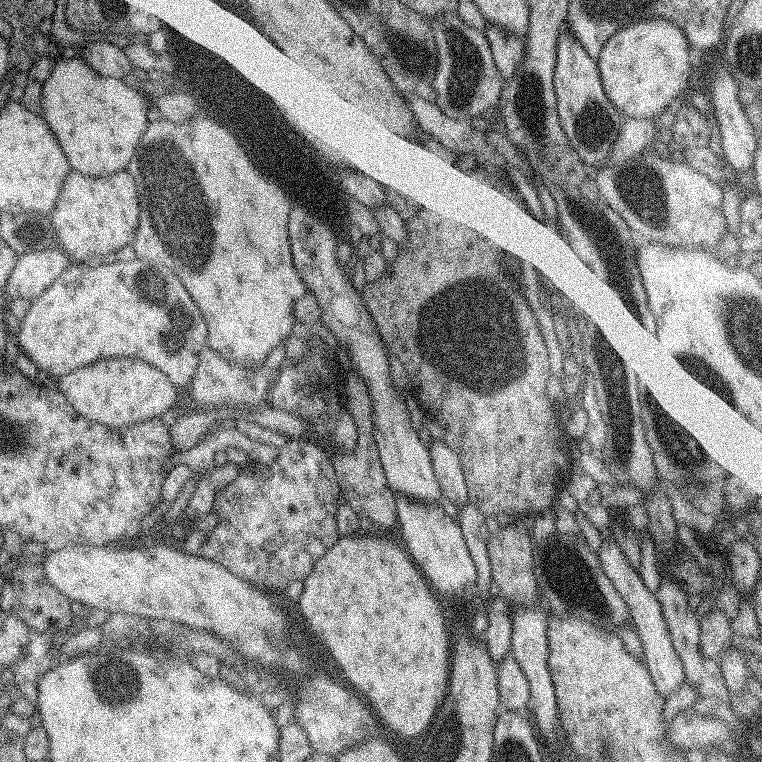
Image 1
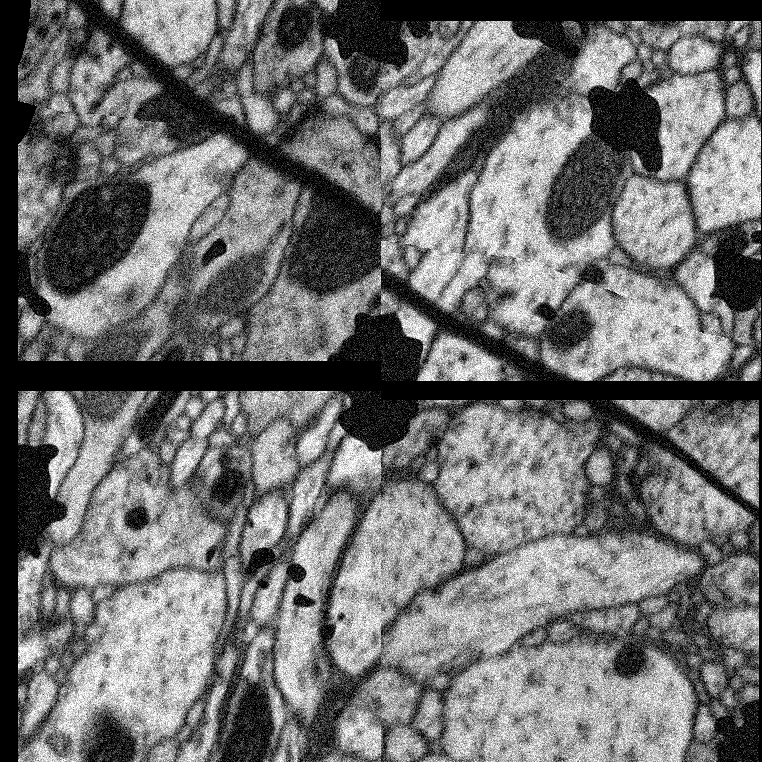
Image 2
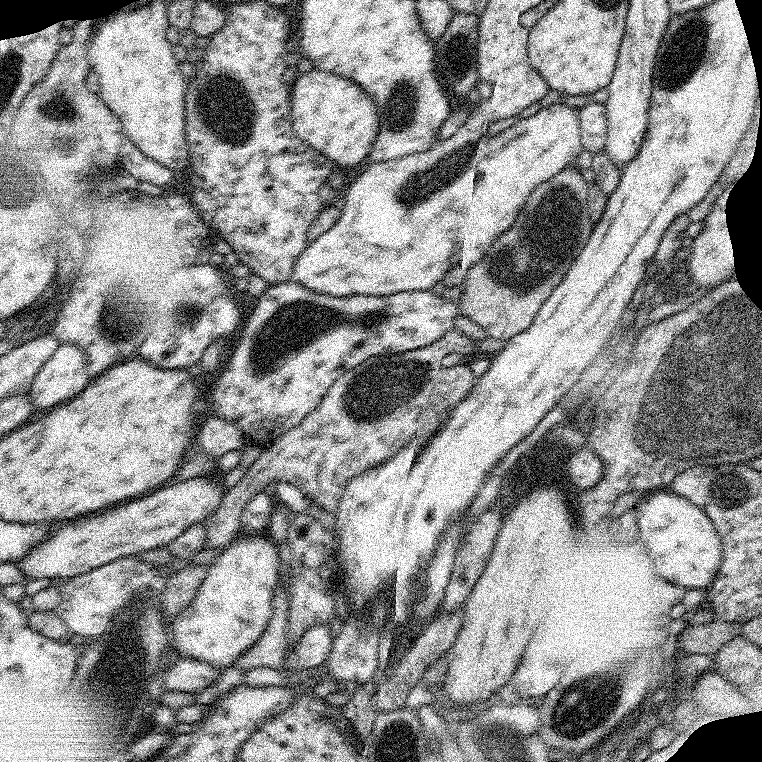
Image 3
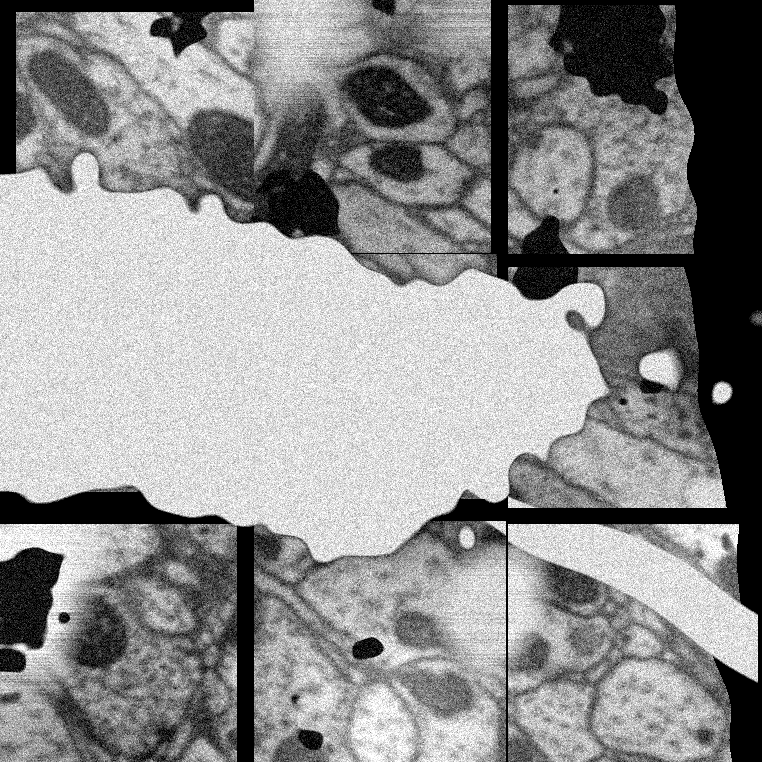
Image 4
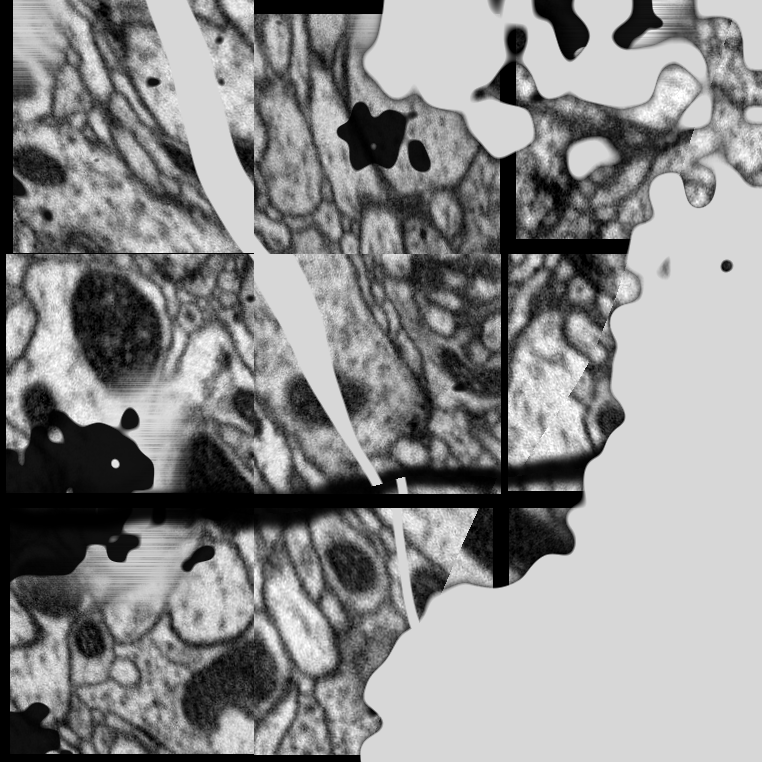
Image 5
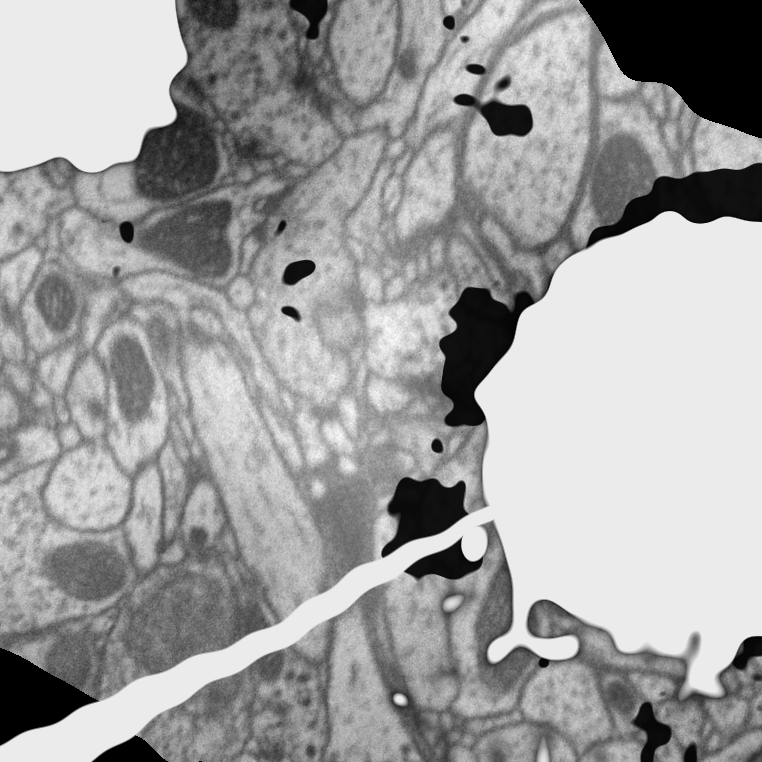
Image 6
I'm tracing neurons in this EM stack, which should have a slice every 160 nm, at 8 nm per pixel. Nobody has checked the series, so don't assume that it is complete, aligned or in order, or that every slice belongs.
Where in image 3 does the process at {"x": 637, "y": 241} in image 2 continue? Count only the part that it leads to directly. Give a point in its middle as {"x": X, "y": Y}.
{"x": 503, "y": 83}

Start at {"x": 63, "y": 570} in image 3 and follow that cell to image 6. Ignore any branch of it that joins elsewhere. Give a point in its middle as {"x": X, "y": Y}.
{"x": 428, "y": 195}

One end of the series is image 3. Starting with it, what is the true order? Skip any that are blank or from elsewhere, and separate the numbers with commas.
3, 4, 6, 5, 1, 2

